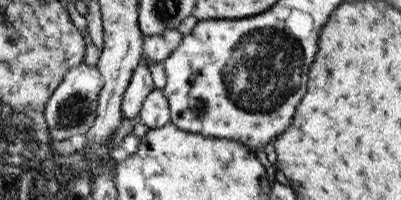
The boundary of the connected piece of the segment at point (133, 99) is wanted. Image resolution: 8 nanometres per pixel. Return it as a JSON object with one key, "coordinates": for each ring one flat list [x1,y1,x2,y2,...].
{"coordinates":[[138,65,132,70,127,89,124,91,120,109,126,119,138,118,141,103,154,90,147,66]]}

